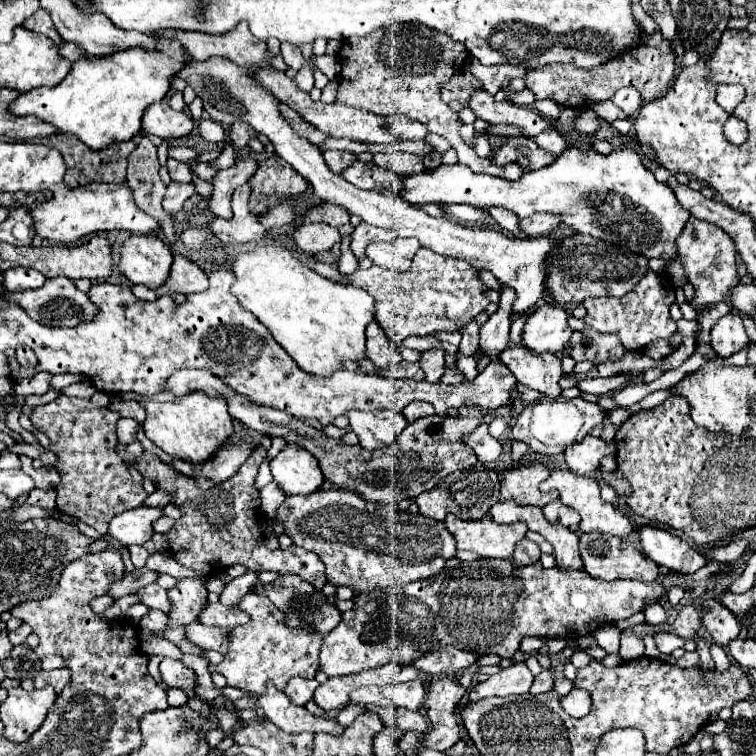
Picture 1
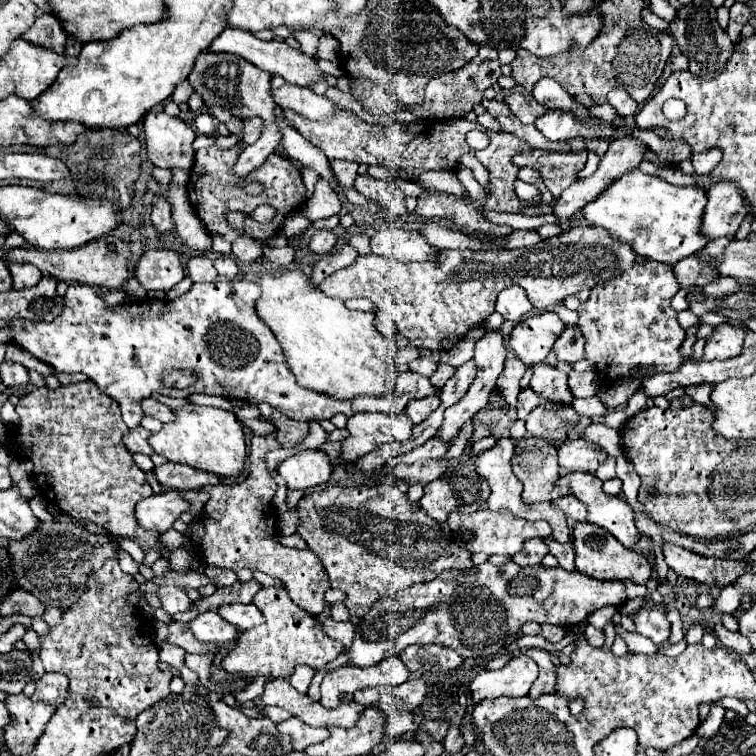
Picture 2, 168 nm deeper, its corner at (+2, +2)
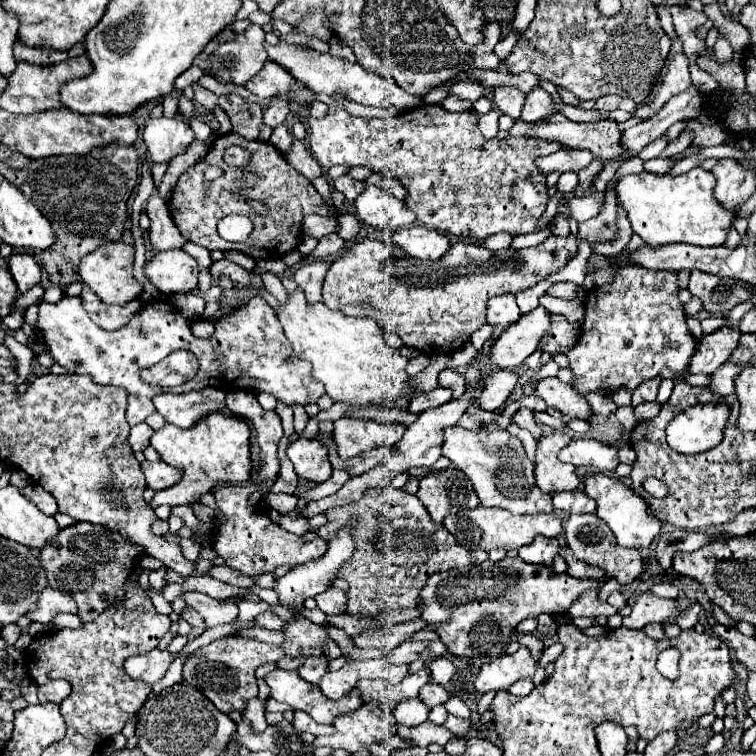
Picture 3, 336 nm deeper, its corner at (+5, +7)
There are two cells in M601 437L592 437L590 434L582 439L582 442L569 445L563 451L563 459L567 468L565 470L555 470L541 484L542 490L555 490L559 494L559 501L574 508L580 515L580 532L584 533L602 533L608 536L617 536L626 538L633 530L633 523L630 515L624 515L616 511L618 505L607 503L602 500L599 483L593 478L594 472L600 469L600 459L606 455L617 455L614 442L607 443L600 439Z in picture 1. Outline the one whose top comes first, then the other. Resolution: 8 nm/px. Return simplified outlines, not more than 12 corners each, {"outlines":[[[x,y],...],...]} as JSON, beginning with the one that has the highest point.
{"outlines":[[[590,434],[563,451],[568,470],[591,476],[600,459],[617,455],[614,442]],[[555,470],[542,490],[581,517],[581,534],[595,532],[626,538],[630,515],[602,500],[593,475]]]}

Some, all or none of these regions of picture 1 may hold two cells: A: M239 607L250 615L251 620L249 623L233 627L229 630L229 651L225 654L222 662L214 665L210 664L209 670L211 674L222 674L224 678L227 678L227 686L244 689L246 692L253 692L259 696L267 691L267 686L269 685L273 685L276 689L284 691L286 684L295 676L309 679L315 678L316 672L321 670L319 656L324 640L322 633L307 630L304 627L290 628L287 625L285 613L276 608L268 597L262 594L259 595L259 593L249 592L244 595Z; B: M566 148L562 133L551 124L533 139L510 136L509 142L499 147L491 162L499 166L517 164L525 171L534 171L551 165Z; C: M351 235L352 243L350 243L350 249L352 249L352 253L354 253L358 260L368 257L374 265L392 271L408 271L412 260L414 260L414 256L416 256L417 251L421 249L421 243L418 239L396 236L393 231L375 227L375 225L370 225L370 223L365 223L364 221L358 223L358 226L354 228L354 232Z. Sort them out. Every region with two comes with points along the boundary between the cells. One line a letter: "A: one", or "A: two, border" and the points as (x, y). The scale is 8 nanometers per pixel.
A: one
B: two, border (532, 140), (543, 150), (547, 150), (556, 157)
C: two, border (397, 236), (388, 241), (372, 242), (365, 249), (365, 256)

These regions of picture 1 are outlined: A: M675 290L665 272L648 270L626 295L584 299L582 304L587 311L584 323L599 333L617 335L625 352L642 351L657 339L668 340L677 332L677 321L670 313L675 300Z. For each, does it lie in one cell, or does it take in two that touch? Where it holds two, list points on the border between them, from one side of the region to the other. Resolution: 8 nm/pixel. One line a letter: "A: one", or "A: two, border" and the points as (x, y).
A: one

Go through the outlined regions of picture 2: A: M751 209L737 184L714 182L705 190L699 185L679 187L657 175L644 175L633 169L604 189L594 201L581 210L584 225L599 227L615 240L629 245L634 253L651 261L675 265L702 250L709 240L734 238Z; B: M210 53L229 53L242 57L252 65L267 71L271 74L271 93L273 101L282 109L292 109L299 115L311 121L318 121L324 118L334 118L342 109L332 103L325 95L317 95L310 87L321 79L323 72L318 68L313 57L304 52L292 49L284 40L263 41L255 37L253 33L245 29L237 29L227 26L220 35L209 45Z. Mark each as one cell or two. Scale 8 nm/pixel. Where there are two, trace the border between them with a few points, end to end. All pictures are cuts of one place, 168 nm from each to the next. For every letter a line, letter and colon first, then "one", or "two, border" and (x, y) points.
A: two, border (706, 190), (706, 201), (700, 219), (699, 232), (709, 239)
B: two, border (271, 75), (279, 74), (289, 82), (309, 86)

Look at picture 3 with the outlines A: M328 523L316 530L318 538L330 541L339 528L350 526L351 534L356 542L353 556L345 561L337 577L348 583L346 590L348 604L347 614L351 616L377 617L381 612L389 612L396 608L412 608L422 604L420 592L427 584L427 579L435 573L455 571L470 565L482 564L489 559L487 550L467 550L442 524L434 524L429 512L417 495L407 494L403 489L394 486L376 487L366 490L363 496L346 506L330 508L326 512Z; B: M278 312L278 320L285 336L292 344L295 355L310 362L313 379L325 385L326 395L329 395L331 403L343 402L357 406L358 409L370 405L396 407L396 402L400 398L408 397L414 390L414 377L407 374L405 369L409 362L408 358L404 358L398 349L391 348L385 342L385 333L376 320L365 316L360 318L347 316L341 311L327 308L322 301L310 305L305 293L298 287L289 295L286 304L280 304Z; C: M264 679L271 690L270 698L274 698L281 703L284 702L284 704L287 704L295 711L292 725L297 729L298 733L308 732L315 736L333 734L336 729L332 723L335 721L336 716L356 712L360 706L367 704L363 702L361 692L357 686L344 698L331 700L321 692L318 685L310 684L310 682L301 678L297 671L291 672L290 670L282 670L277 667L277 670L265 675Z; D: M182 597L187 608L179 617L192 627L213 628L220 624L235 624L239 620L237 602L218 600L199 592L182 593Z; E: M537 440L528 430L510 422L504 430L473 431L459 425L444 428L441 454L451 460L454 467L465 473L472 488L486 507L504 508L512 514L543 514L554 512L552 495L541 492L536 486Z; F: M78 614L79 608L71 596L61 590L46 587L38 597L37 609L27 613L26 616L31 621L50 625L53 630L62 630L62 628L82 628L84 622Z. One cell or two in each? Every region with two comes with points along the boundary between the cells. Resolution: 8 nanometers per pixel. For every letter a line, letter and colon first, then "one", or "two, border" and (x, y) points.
A: one
B: one
C: two, border (294, 710), (301, 709), (317, 722), (331, 725)
D: two, border (187, 607), (193, 608), (202, 617), (206, 626)
E: two, border (504, 429), (520, 440), (524, 453), (534, 464)
F: two, border (77, 614), (62, 611), (47, 624)

